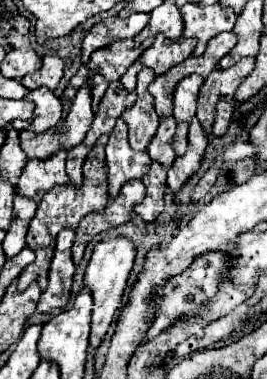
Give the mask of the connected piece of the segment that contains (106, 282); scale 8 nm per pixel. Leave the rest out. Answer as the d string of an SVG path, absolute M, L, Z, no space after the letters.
M125 237L99 243L91 255L91 261L89 261L87 273L85 273L85 285L89 287L91 297L93 297L91 335L89 335L91 351L95 351L101 345L101 341L103 341L103 337L105 337L105 333L113 321L113 315L121 305L121 297L123 297L123 291L127 285L127 277L129 277L129 271L133 267L133 259L135 259L135 247Z

